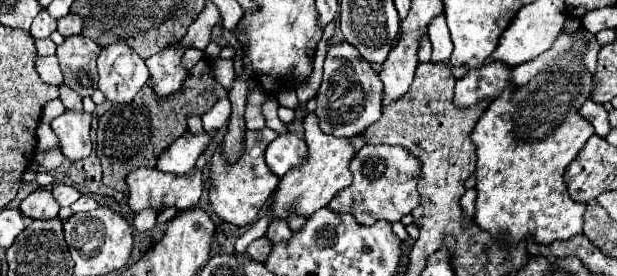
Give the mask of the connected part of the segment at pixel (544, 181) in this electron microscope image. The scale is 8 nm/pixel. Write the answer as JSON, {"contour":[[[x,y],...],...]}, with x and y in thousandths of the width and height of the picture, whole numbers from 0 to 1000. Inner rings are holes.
{"contour":[[[922,207],[854,308],[818,322],[818,344],[809,344],[773,438],[763,482],[773,533],[770,808],[802,866],[815,844],[825,844],[828,873],[861,851],[890,888],[945,837],[948,743],[922,714],[912,634],[964,482],[961,453],[938,417],[961,308],[964,272],[942,236],[942,207]]]}

